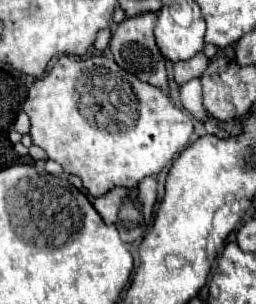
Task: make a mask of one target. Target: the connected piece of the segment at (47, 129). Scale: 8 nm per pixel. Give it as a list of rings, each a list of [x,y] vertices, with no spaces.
[[[61,55],[53,69],[33,83],[23,109],[31,121],[33,143],[63,165],[67,175],[81,177],[93,197],[115,185],[135,187],[145,175],[159,175],[193,133],[189,115],[177,109],[167,93],[123,71],[111,55]]]

